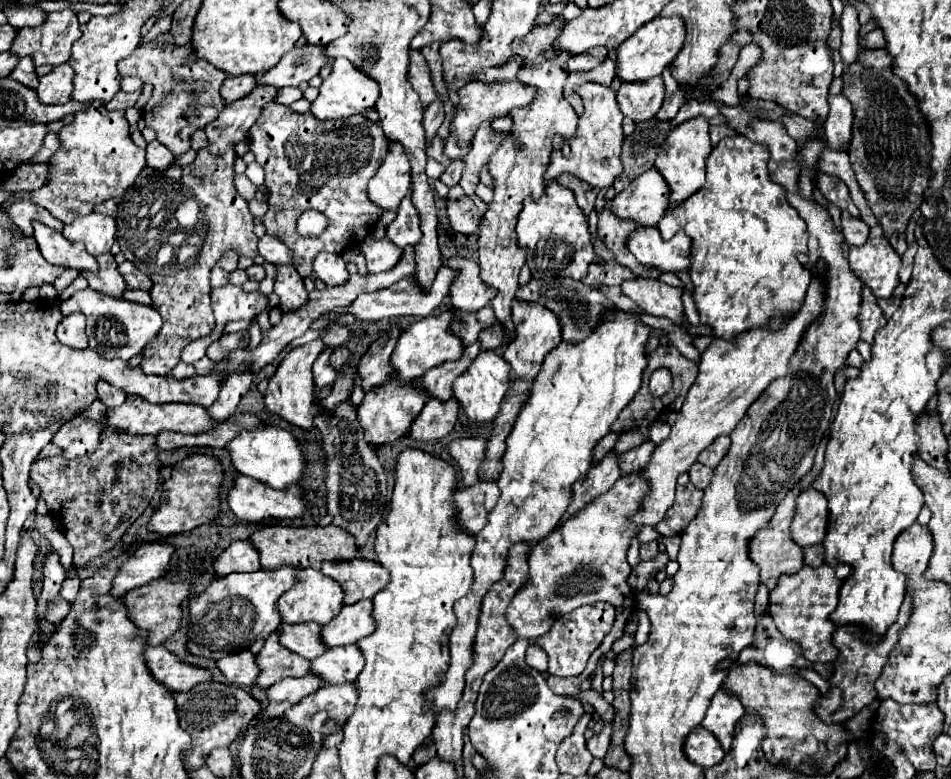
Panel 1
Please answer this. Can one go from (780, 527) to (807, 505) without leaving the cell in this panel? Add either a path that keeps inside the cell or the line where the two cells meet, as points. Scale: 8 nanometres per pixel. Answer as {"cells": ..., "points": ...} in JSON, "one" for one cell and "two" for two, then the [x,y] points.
{"cells":"two","points":[[803,490],[796,499],[796,512],[794,520],[792,521],[791,532],[792,539],[795,539],[796,543],[799,543],[804,548]]}

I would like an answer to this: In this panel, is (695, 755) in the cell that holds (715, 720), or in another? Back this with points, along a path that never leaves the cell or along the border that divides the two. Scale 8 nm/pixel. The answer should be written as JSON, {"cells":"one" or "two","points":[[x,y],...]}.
{"cells":"two","points":[[702,724],[702,727],[705,727],[715,735],[715,738],[726,752]]}

